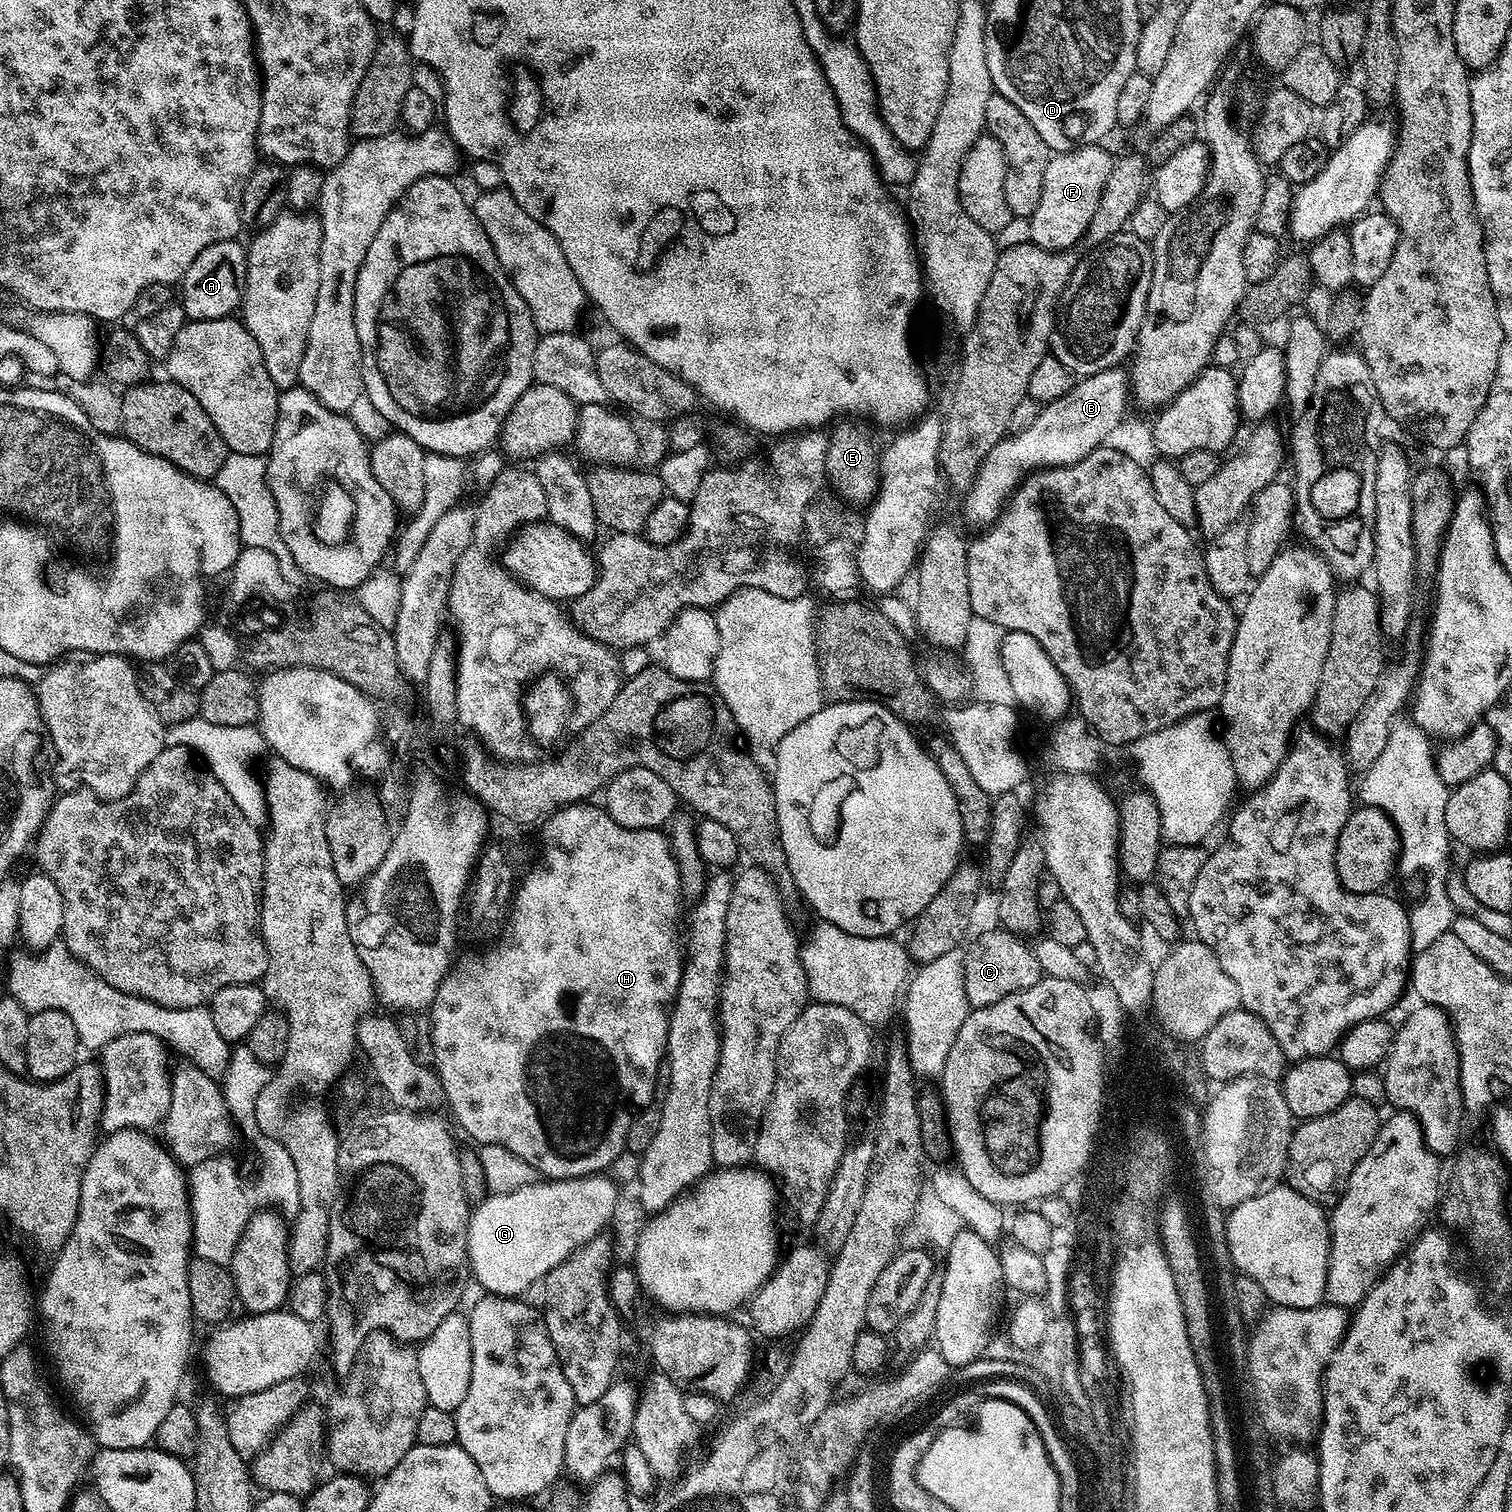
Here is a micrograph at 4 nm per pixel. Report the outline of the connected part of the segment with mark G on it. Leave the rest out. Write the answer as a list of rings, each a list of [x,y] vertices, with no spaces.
[[[593,1174],[575,1180],[544,1178],[513,1193],[489,1195],[479,1201],[468,1218],[470,1276],[484,1287],[485,1293],[523,1297],[531,1284],[539,1285],[554,1266],[569,1260],[613,1222],[618,1184],[606,1177]]]

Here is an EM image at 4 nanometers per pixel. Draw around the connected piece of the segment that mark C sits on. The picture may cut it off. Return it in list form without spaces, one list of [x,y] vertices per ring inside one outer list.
[[[984,932],[964,952],[964,986],[966,998],[972,1008],[985,1008],[994,1002],[1002,1002],[1010,994],[1018,990],[1026,990],[1034,986],[1034,982],[1042,979],[1040,964],[1036,960],[1035,951],[1028,948],[1023,939],[1010,932]]]

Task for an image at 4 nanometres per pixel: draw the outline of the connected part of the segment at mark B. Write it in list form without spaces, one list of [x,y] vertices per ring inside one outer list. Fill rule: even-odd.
[[[1120,366],[1107,368],[1093,376],[1077,379],[1072,389],[1062,394],[1062,398],[1043,405],[1037,411],[1034,422],[1026,426],[1026,430],[1005,435],[1003,440],[999,440],[990,450],[990,454],[986,454],[976,479],[968,487],[967,492],[963,493],[965,518],[972,524],[981,524],[980,526],[990,524],[1004,511],[1008,497],[1015,491],[1016,484],[1025,472],[1041,468],[1064,468],[1068,464],[1086,458],[1086,454],[1101,447],[1110,430],[1126,415],[1124,407],[1130,404],[1130,376],[1125,369],[1124,372],[1122,369],[1123,367]]]

